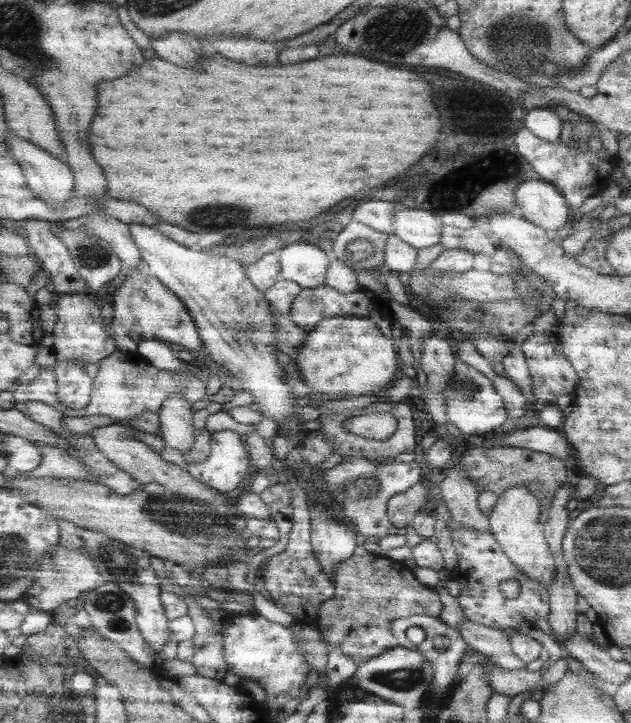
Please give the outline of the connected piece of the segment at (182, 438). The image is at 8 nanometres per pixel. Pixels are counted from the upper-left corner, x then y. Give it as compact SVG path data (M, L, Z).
M181 392L173 394L159 412L160 434L170 448L188 454L196 444L195 413L192 403Z

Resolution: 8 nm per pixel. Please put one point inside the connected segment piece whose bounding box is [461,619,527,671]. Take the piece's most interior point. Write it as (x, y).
(492, 643)

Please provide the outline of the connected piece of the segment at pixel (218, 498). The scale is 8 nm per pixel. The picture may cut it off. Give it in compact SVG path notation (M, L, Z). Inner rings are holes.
M114 423L113 425L107 425L95 429L93 432L94 440L96 441L97 447L118 467L126 472L129 472L134 478L138 479L144 485L150 483L160 483L167 486L174 495L184 495L190 499L196 499L202 501L212 508L216 505L228 506L231 508L229 519L234 520L238 517L236 507L232 506L232 502L228 501L228 497L223 495L215 488L208 486L205 482L197 480L188 469L184 470L180 465L168 462L162 458L160 453L155 452L152 446L146 444L146 442L136 440L135 436L131 432L128 426L124 426L121 423Z

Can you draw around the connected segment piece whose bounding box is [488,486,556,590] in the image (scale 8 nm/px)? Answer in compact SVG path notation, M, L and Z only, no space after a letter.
M513 486L498 496L496 505L488 516L488 528L518 571L548 590L556 575L556 565L540 524L541 513L541 501L532 491L526 490L524 486Z

